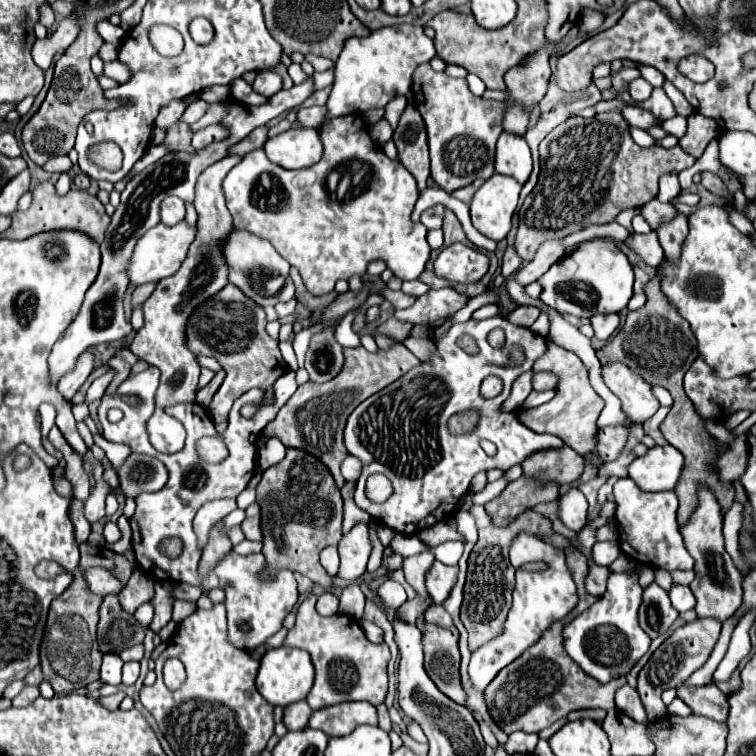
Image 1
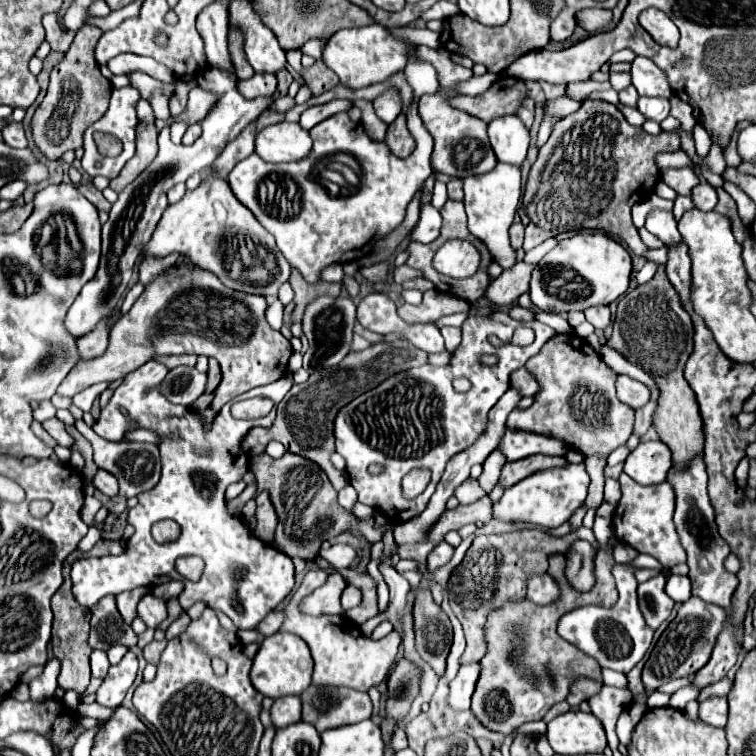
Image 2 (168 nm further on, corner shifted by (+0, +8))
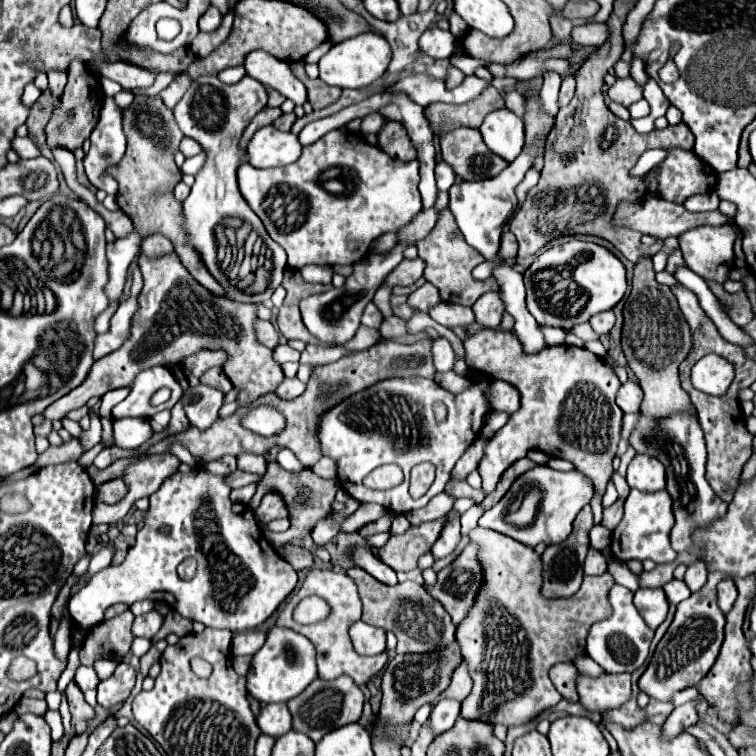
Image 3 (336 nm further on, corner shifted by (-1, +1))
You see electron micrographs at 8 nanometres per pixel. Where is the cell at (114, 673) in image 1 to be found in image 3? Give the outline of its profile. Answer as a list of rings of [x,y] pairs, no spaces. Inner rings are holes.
[[[80,666],[74,674],[74,682],[84,692],[84,690],[90,690],[90,688],[98,686],[98,676],[96,676],[92,666]]]

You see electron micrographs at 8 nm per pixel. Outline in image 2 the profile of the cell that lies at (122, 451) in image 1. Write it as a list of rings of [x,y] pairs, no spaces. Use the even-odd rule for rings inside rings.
[[[135,429],[135,431],[129,431],[125,433],[125,439],[127,441],[149,441],[149,443],[159,443],[159,437],[151,431],[145,431],[145,429]]]

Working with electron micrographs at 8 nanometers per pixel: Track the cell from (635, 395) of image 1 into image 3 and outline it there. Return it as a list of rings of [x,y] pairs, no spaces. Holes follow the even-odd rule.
[[[626,382],[620,386],[618,396],[616,396],[616,404],[622,408],[622,412],[638,412],[640,410],[640,402],[642,402],[642,388],[636,382]]]

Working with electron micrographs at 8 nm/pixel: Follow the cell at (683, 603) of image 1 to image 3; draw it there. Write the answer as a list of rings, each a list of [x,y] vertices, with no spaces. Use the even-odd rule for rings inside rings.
[[[670,580],[662,588],[664,588],[666,598],[668,598],[670,604],[680,604],[682,600],[686,600],[690,596],[690,590],[682,580]]]

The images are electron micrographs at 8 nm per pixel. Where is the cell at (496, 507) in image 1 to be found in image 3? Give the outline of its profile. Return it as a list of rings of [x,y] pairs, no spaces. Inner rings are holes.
[[[446,518],[426,522],[420,526],[410,526],[400,536],[390,534],[388,542],[382,548],[378,548],[378,558],[396,572],[408,572],[408,570],[416,568],[418,558],[424,552],[428,552],[432,548],[432,544],[438,540],[444,520]]]

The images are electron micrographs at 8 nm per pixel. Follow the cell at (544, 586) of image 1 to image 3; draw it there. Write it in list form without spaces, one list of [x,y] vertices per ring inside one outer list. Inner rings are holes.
[[[442,700],[432,708],[430,714],[430,730],[434,732],[434,736],[450,730],[456,722],[456,718],[460,716],[460,702],[454,700]]]

